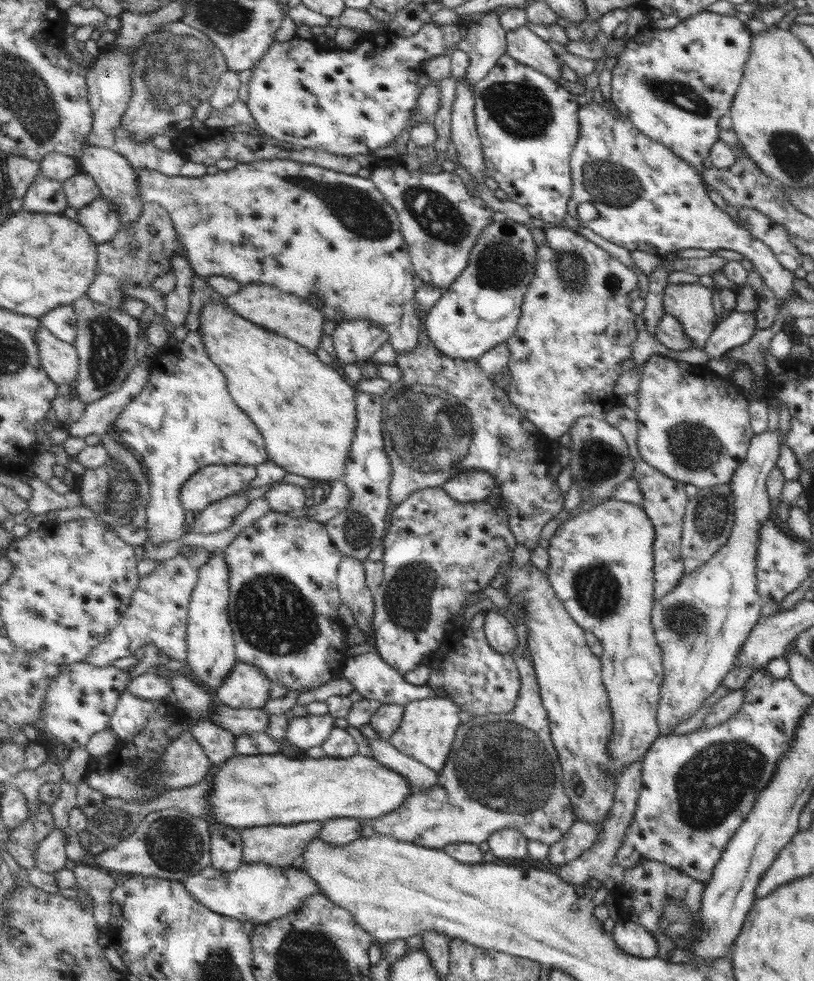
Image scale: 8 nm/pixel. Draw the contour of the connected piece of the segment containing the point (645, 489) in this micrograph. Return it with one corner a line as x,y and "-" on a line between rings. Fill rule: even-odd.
643,457
636,458
636,469
632,478
639,481
644,499
641,506
653,521
656,530
654,542
656,592
655,598
661,599
673,592
685,576
682,559
684,518
687,513
690,496
685,492
685,484
669,478
666,474
653,468

